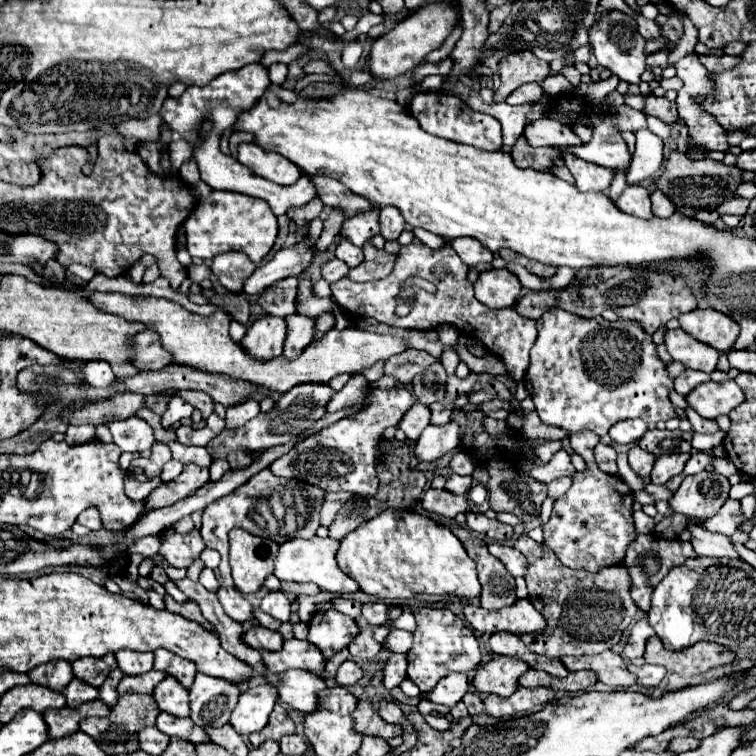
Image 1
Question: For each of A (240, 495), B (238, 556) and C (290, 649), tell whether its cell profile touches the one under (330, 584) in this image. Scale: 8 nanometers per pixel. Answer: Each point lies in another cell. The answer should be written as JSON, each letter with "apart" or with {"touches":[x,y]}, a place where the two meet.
{"A":{"touches":[296,538]},"B":{"touches":[275,559]},"C":"apart"}

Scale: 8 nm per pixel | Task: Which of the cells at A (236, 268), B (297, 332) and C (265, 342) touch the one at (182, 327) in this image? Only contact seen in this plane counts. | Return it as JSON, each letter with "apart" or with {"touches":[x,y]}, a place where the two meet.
{"A":"apart","B":{"touches":[299,353]},"C":{"touches":[258,358]}}

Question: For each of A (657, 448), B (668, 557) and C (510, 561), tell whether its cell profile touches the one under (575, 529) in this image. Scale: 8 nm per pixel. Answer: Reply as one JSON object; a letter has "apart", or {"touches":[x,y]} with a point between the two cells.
{"A":"apart","B":{"touches":[626,548]},"C":"apart"}

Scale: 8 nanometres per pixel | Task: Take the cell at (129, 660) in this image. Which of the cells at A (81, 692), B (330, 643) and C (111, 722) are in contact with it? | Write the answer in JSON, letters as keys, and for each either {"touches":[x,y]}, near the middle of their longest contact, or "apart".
{"A":"apart","B":"apart","C":"apart"}

